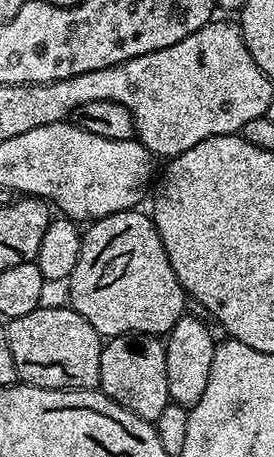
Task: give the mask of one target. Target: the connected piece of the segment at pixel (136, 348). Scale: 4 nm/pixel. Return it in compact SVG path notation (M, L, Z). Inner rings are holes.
M145 334L109 337L100 354L98 388L120 406L132 410L132 414L156 422L172 402L168 390L165 343L157 336Z

